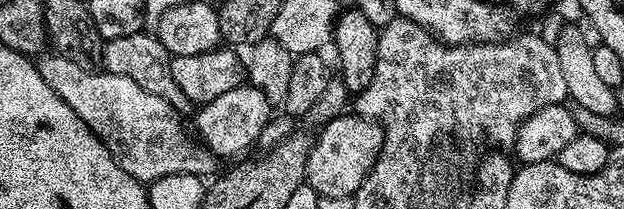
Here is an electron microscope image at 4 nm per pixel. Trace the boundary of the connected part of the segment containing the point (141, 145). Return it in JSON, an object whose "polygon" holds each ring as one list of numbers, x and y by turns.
{"polygon":[[56,54,42,55,39,67,43,82,47,82,47,86,51,86,51,90,55,90,55,94,59,94,59,98,87,122,89,129,103,141,115,162,119,162,131,178,152,182,167,178,167,174,184,172,209,178,218,171,218,157,200,143,189,141,181,125,181,116,173,109,176,107,143,90,143,86,135,86,131,78,119,78,104,70,80,68,75,62]]}

